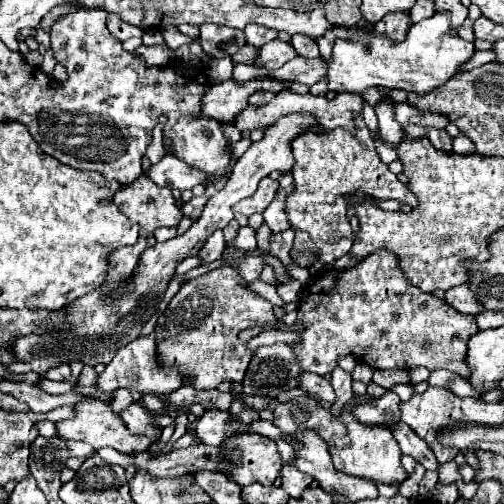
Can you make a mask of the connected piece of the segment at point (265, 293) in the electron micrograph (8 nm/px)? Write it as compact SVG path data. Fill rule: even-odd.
M261 280L247 282L246 284L250 289L259 293L262 297L270 301L273 305L283 307L283 305L285 304L285 302L277 294L275 286L267 284Z

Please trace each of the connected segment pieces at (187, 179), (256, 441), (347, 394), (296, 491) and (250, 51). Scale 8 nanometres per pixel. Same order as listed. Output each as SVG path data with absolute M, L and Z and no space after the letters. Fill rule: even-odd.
M165 155L157 165L151 165L145 171L145 175L155 185L169 187L169 189L177 189L177 191L193 189L195 185L207 181L207 175L205 173L201 173L195 167L189 167L187 163L183 163L175 155Z
M237 433L233 437L227 437L221 443L221 457L231 461L231 469L225 475L229 477L229 481L235 481L237 485L251 485L251 483L273 485L283 465L275 441L259 433Z
M337 367L333 373L331 373L331 385L335 389L335 395L337 399L333 401L333 405L329 407L329 411L333 413L333 417L337 417L343 407L353 399L353 389L351 389L351 375L345 373L341 367Z
M283 465L281 469L281 481L283 481L283 489L291 495L291 497L301 497L303 489L309 487L309 483L313 481L309 475L301 473L297 467L293 465Z
M243 45L243 49L239 49L233 55L233 63L247 63L247 65L251 65L255 53L257 53L257 49L253 49L253 45Z

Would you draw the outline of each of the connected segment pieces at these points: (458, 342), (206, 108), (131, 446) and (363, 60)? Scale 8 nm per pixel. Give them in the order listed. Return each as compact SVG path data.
M385 247L351 269L323 273L305 288L299 304L295 325L305 329L297 331L301 341L291 347L303 371L327 375L337 367L339 357L351 353L375 369L415 369L423 365L429 371L449 369L465 379L469 377L463 357L469 337L479 331L475 317L461 315L445 301L413 287L405 279L399 259Z
M233 79L219 83L219 85L211 85L207 89L207 93L203 95L201 101L201 117L213 117L221 123L231 123L233 117L245 109L247 105L247 97L255 91L261 89L269 89L273 93L283 91L283 83L279 81L247 81L247 83L235 83Z
M83 399L79 403L73 405L75 409L75 417L73 419L67 419L67 421L59 421L55 423L57 425L57 435L63 437L63 439L71 439L71 441L83 441L83 443L89 443L93 445L95 449L99 447L113 447L121 453L137 453L137 451L147 451L151 441L147 437L141 437L141 435L133 435L129 433L127 425L123 423L123 419L113 413L109 409L109 405L101 399Z
M439 11L429 19L423 19L407 31L405 41L393 41L387 35L371 33L371 41L361 37L359 41L353 39L335 39L331 59L327 63L327 85L331 91L351 91L361 93L371 85L381 87L397 87L405 91L427 93L443 85L449 77L459 71L459 65L471 59L473 43L463 41L455 29L451 29L449 12Z

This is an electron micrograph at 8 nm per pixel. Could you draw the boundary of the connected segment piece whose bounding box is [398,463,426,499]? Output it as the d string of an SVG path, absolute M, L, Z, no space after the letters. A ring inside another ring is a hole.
M418 463L414 472L409 476L409 478L398 486L398 491L410 499L418 496L419 484L423 479L425 472L426 469L423 467L423 465Z

